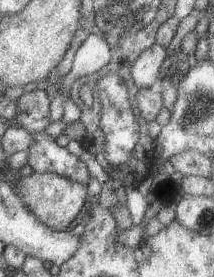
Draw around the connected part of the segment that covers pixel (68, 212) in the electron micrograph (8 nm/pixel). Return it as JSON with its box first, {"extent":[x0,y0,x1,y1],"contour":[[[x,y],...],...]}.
{"extent":[16,172,86,232],"contour":[[[33,172],[27,177],[20,178],[16,191],[25,204],[40,218],[43,224],[48,224],[57,232],[68,229],[72,219],[78,215],[86,201],[86,184],[76,182],[56,175],[56,173]]]}

